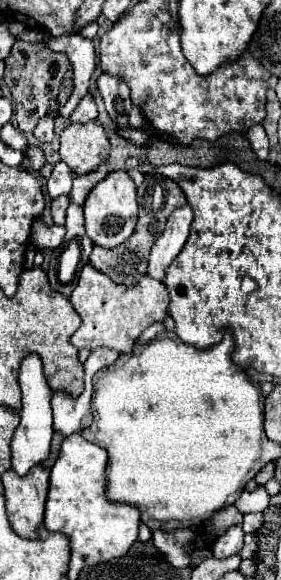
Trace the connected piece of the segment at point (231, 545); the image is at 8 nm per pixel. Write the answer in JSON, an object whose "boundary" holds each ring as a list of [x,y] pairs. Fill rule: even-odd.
{"boundary":[[[231,526],[211,548],[213,556],[217,558],[227,558],[233,554],[239,554],[239,550],[243,548],[243,530],[241,526]]]}

